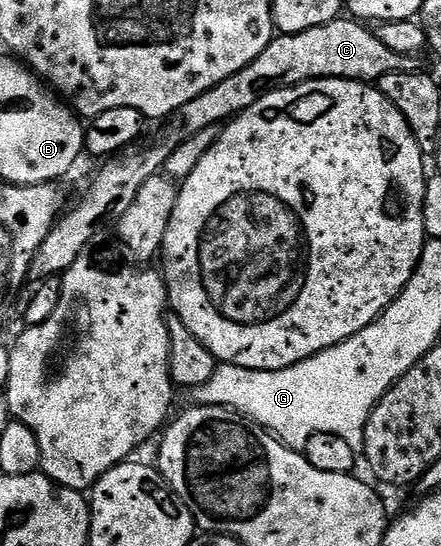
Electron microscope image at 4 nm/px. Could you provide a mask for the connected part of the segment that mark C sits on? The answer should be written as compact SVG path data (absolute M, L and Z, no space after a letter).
M348 16L335 18L330 24L318 28L306 28L306 32L297 34L277 33L270 44L262 52L262 56L254 56L242 72L234 72L234 76L226 76L222 84L214 84L202 96L190 100L178 111L178 119L184 125L184 131L172 130L168 134L168 143L152 142L141 150L129 149L111 160L97 172L88 191L80 198L80 203L72 211L61 213L50 228L46 240L42 240L42 248L34 252L28 269L28 282L39 284L51 278L60 278L78 260L82 248L86 244L97 241L103 226L119 224L122 216L126 216L130 204L134 204L142 184L150 180L150 176L163 171L170 147L177 146L182 139L194 136L194 132L202 132L202 128L210 128L227 123L237 114L246 112L246 108L254 105L262 96L275 90L285 90L315 78L345 78L351 82L365 84L379 83L382 76L390 72L414 72L420 70L421 59L416 56L402 56L398 52L390 52L382 40L367 25Z

